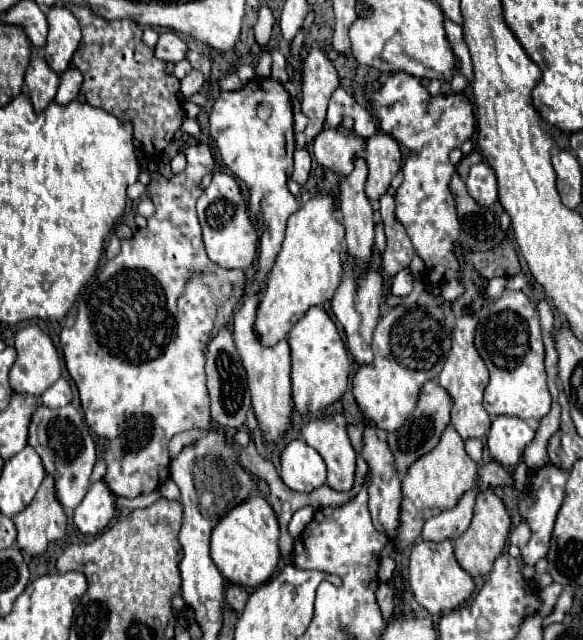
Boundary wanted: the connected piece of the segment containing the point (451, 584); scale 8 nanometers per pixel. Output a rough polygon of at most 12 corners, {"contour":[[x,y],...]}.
{"contour":[[418,541],[408,585],[432,615],[458,609],[474,579],[452,543]]}

